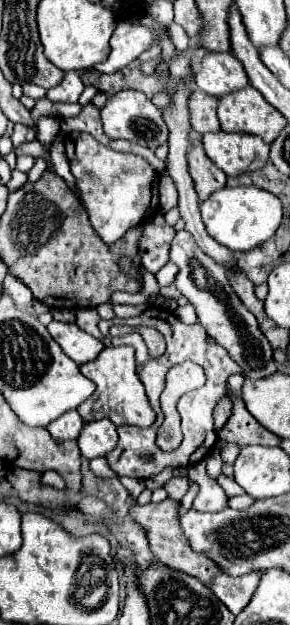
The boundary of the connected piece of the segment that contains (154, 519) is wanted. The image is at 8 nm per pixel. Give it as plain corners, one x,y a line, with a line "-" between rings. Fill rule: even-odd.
166,498
166,500
158,502
158,504
150,502
150,504
144,504
144,506
134,504
134,506
130,508
130,516
132,516
132,520
134,520
136,524
140,524
140,526
144,528
146,538
148,538
148,542
150,542
150,550
152,550
152,554
154,554
154,558
156,558
158,562
162,562
162,564
166,564
166,566
170,566
170,568
174,568
174,570
180,570
180,572
184,572
184,574
188,574
188,576
194,576
194,578
198,578
204,586
212,588
214,578
220,574
220,566
218,566
214,560
210,560
206,554
200,554
200,552
194,552
194,550
192,550
190,542
186,540
186,536
184,536
184,532
182,532
182,528
180,528
178,502
176,502
176,500

